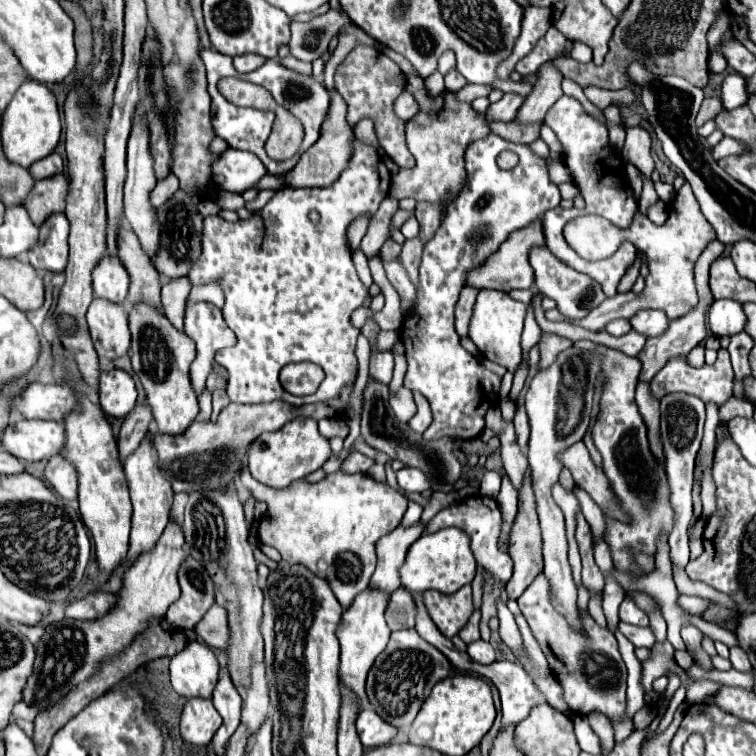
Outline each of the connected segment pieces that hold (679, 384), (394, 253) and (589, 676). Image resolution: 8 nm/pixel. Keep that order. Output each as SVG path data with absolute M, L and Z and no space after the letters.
M720 348L718 358L716 358L716 362L712 366L704 364L702 368L694 368L694 366L688 364L686 356L672 358L664 366L664 370L658 374L658 380L650 382L650 392L652 392L652 398L656 398L656 400L662 400L666 394L672 394L672 392L686 392L686 394L692 394L692 396L700 398L704 404L712 402L716 406L722 406L732 396L732 380L734 380L734 372L732 372L728 350Z
M386 240L384 242L384 246L382 246L382 250L380 250L380 256L384 258L384 260L394 260L394 258L398 258L398 254L400 254L400 244L396 244L394 240Z
M540 576L524 590L518 598L520 612L526 616L530 630L542 648L550 648L554 658L548 658L552 672L556 674L560 686L564 688L564 700L574 714L588 716L590 712L602 712L610 720L614 720L616 740L622 742L632 734L632 722L620 722L618 718L626 708L626 666L618 652L618 644L614 634L608 628L602 628L594 622L588 610L578 610L580 620L584 620L584 632L576 632L576 628L568 628L564 616L552 608L550 588L546 576Z

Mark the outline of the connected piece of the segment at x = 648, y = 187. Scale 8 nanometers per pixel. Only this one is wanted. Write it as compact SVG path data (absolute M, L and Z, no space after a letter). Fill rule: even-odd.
M644 178L644 190L642 190L642 196L640 196L640 206L638 206L638 212L646 216L648 208L656 202L656 198L658 198L658 194L656 194L656 190L654 190L652 180Z

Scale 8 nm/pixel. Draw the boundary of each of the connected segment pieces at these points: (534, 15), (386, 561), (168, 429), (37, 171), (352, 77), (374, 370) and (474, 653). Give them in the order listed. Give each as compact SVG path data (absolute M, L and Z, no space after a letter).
M528 6L524 12L524 20L522 20L522 34L520 34L512 54L498 66L498 76L508 78L510 72L514 70L516 62L520 58L524 58L536 46L536 42L544 36L544 32L550 26L552 26L552 10L550 8Z
M418 522L410 528L396 528L376 544L378 566L370 580L370 590L380 590L390 596L392 592L396 592L396 588L402 588L400 566L406 560L408 548L412 546L412 542L416 542L418 536L422 536L422 532L424 528Z
M136 302L130 308L128 324L132 332L132 368L146 390L146 402L152 408L158 430L164 434L180 434L194 422L198 414L198 400L188 378L188 368L196 354L194 342L186 336L186 332L180 332L170 324L162 308L144 302Z
M52 152L48 154L46 158L34 162L30 166L30 174L34 180L42 180L42 178L48 178L48 176L54 176L54 174L60 174L64 170L64 164L62 164L62 158L60 154Z
M358 44L336 70L336 88L348 106L348 124L354 126L360 118L372 118L378 142L386 150L386 154L400 168L412 168L415 165L415 159L408 152L408 146L404 140L406 122L396 118L396 114L392 112L392 104L404 90L404 84L406 84L406 78L402 70L388 56L380 54L376 48L366 44Z
M378 352L370 358L370 376L374 376L376 380L390 384L392 370L394 370L394 356L390 352Z
M484 640L472 642L472 644L468 646L468 654L470 654L470 658L472 658L474 662L478 662L478 664L492 664L492 662L496 660L494 648L492 648L488 642L484 642Z

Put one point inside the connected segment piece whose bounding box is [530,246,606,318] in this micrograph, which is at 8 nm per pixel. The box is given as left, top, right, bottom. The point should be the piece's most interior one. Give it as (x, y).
(575, 294)

